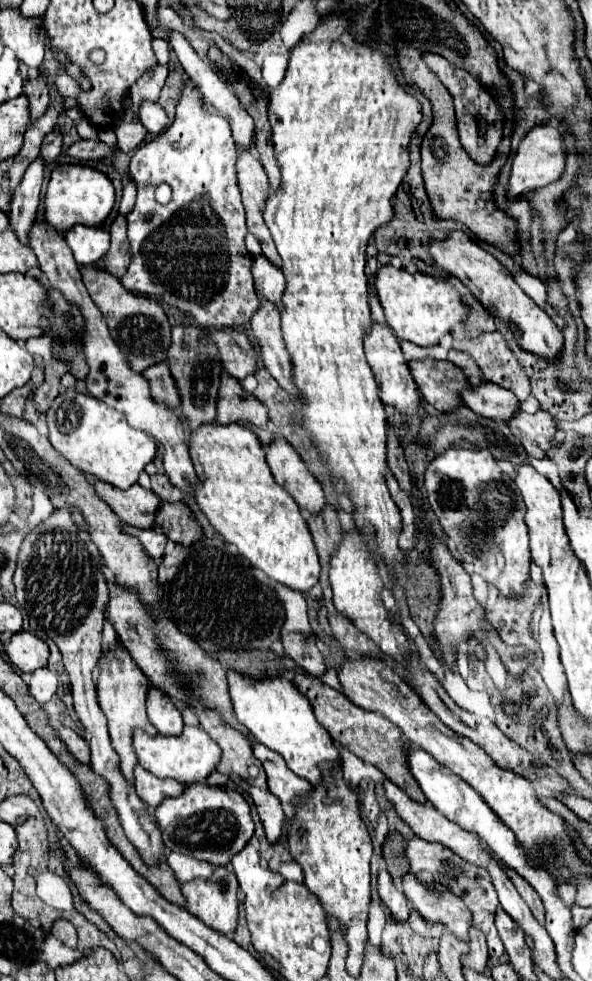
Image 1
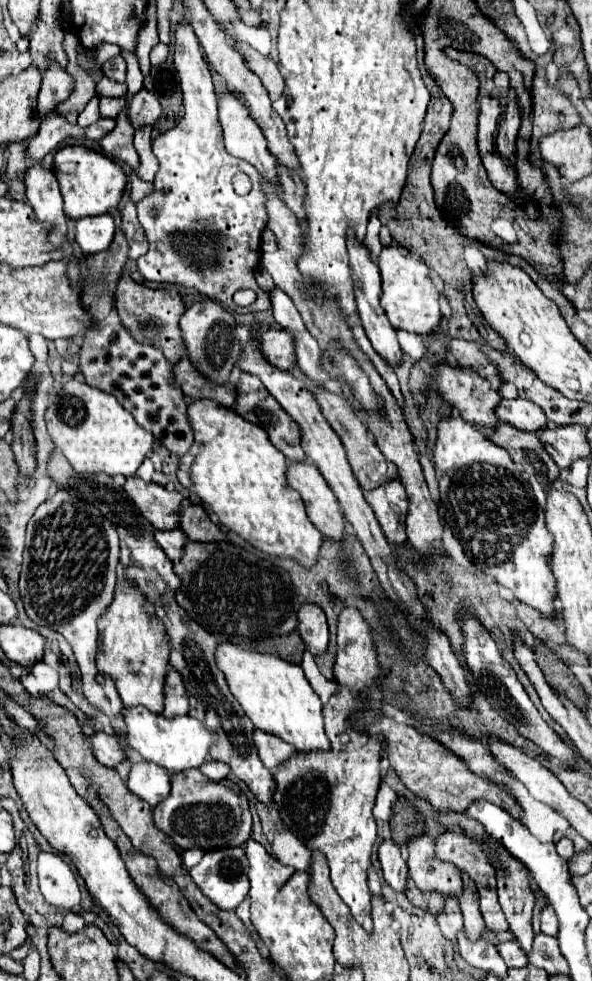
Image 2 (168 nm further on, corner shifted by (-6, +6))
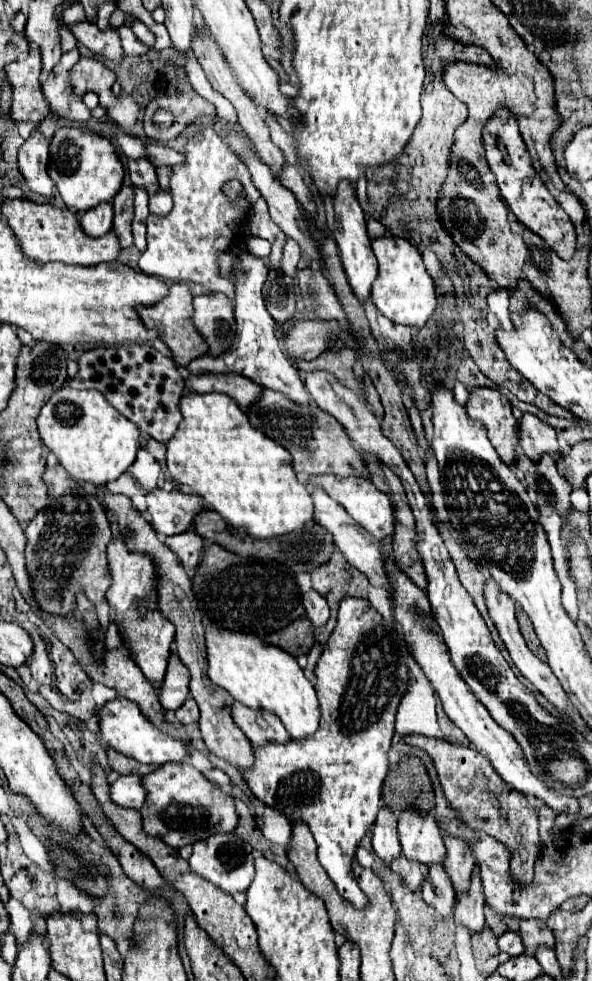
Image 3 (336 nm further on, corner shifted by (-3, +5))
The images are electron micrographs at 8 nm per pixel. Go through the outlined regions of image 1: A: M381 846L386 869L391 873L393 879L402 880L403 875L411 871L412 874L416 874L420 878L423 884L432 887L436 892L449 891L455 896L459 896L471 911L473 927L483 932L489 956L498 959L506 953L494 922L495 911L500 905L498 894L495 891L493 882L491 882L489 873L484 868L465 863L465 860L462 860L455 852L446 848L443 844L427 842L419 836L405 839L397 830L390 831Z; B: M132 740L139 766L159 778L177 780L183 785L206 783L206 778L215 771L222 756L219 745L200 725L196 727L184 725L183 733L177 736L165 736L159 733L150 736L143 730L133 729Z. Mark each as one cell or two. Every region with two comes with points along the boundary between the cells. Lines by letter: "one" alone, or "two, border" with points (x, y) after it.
A: two, border (406, 839), (405, 854), (410, 870)
B: one

